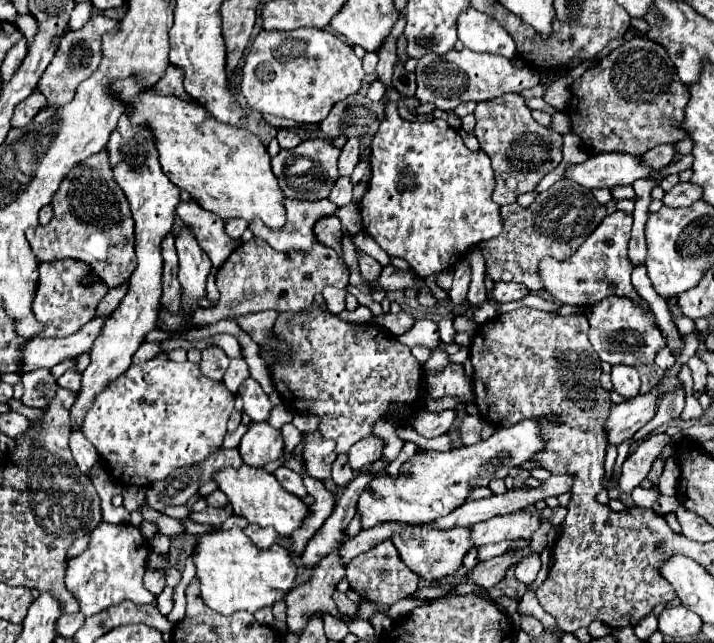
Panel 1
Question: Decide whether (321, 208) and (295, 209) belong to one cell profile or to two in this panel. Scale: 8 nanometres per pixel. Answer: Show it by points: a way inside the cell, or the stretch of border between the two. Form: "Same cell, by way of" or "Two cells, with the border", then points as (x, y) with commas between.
Same cell, by way of (308, 206)

